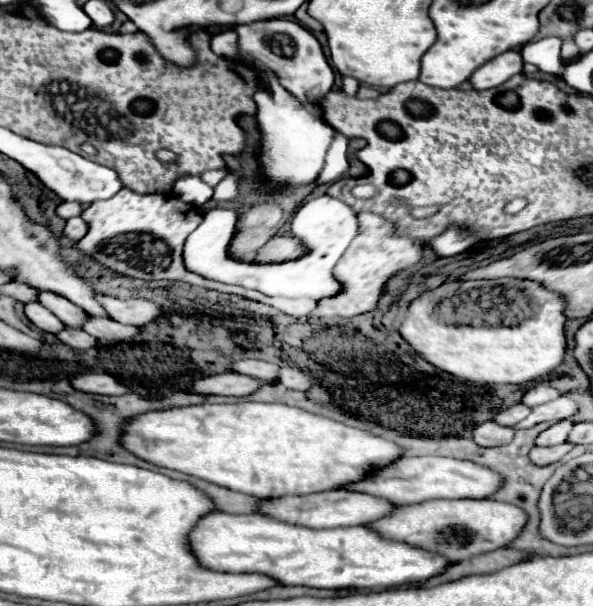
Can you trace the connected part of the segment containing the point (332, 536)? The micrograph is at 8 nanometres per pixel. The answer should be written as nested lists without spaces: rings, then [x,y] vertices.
[[[209,512],[191,528],[191,534],[187,534],[191,552],[195,554],[199,566],[207,570],[219,570],[219,572],[257,572],[263,576],[269,576],[285,586],[309,586],[309,588],[389,588],[393,584],[403,582],[419,582],[425,578],[431,578],[439,570],[443,570],[449,562],[439,558],[437,554],[427,554],[423,550],[417,550],[413,546],[407,546],[403,542],[391,542],[385,538],[379,538],[373,530],[367,530],[363,526],[355,528],[323,528],[313,530],[305,526],[293,526],[279,520],[263,518],[261,514],[239,514],[231,516],[225,512]]]

